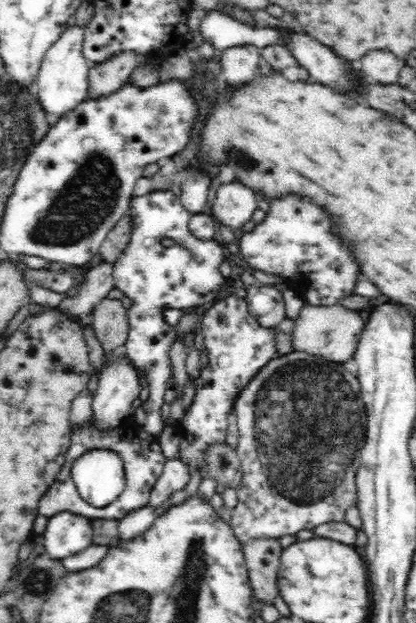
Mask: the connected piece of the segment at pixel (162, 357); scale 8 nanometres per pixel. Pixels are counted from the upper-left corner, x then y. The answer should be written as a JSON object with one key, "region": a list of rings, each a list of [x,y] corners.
{"region":[[[151,190],[139,196],[133,195],[127,211],[127,215],[131,217],[130,241],[113,263],[115,287],[125,294],[128,301],[129,333],[121,352],[127,356],[133,366],[142,370],[146,368],[144,372],[150,383],[150,397],[147,401],[140,402],[133,415],[140,425],[141,432],[148,432],[157,437],[165,426],[161,418],[161,410],[168,379],[173,377],[170,347],[178,337],[173,327],[165,321],[162,311],[173,308],[186,310],[191,307],[203,310],[204,307],[216,302],[215,297],[226,280],[220,273],[220,264],[227,258],[224,254],[225,248],[222,249],[216,241],[200,241],[191,234],[189,219],[192,213],[182,205],[180,199],[180,196],[174,195],[170,190]]]}

